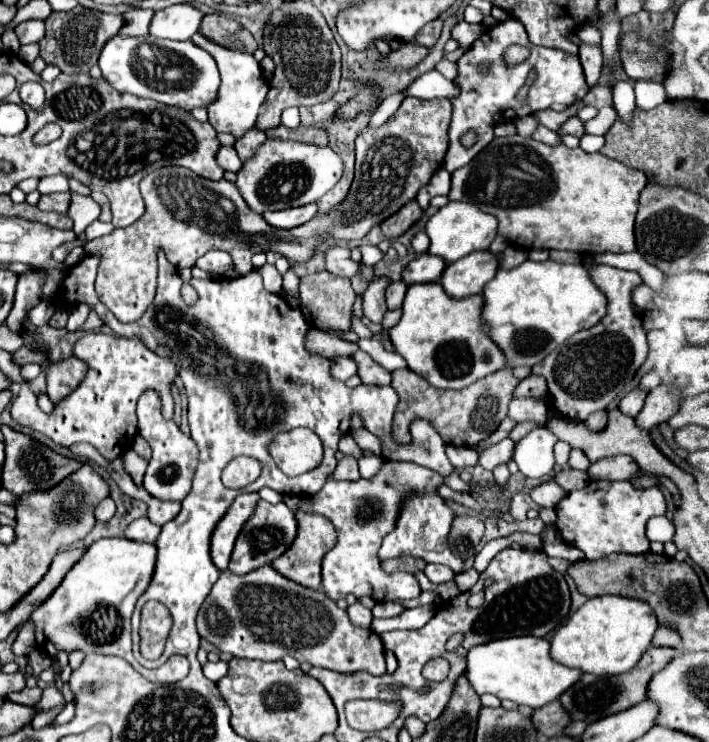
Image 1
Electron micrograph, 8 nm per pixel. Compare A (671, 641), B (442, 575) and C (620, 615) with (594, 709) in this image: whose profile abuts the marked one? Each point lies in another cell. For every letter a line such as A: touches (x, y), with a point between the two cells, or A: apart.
A: touches (665, 646)
B: apart
C: touches (622, 673)

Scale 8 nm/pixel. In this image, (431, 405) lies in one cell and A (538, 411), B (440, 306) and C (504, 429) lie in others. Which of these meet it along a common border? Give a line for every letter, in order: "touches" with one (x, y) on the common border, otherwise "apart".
A: touches (508, 407)
B: touches (450, 388)
C: touches (490, 435)

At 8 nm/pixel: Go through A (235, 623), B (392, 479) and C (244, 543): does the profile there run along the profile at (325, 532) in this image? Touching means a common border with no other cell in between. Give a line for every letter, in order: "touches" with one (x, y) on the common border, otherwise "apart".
A: touches (291, 579)
B: touches (335, 542)
C: touches (292, 541)

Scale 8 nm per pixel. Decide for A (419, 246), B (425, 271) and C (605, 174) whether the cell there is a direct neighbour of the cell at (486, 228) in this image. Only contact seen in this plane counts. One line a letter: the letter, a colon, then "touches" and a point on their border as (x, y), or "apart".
A: touches (429, 240)
B: touches (438, 256)
C: touches (479, 209)

